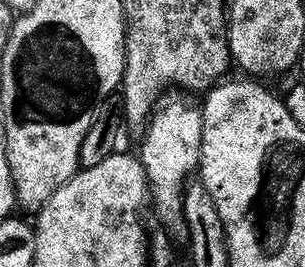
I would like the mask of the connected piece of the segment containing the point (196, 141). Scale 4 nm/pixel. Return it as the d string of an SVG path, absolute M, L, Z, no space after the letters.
M168 95L158 99L147 121L139 159L145 168L145 177L149 179L149 191L156 211L169 220L180 221L189 172L196 173L201 163L201 109L189 101L192 99L188 95Z

